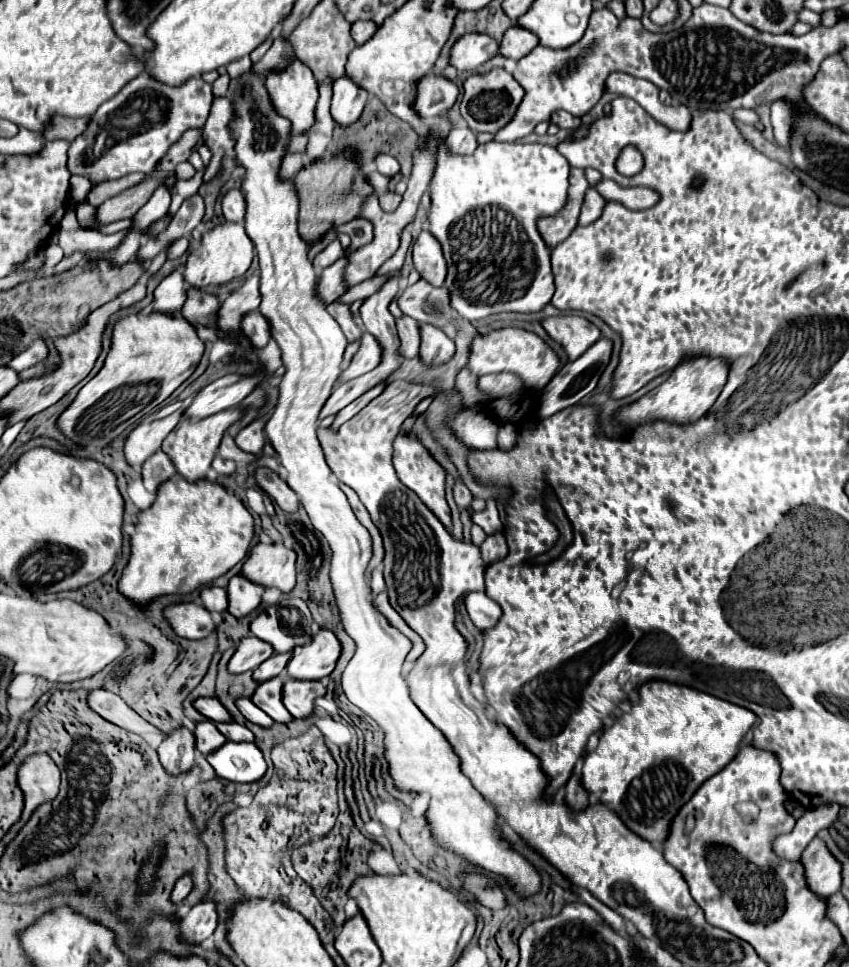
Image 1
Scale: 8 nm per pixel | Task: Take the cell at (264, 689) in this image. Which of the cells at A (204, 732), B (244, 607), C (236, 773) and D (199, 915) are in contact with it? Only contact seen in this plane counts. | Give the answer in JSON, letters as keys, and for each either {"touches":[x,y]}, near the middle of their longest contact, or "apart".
{"A":"apart","B":"apart","C":"apart","D":"apart"}

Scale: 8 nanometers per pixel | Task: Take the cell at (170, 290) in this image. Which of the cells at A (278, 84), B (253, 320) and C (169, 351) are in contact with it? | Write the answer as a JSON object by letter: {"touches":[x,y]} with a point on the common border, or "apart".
{"A":"apart","B":"apart","C":{"touches":[165,313]}}

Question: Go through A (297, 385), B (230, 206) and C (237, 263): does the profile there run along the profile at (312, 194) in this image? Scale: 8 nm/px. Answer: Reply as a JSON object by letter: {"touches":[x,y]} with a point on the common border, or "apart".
{"A":{"touches":[298,214]},"B":"apart","C":"apart"}

